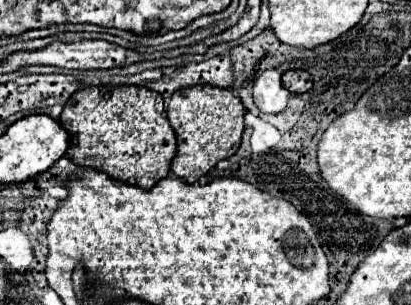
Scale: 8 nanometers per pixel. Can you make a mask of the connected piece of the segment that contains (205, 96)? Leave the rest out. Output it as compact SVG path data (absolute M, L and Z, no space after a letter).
M193 85L175 91L167 105L167 119L177 135L177 155L171 163L171 171L183 181L195 183L199 177L207 175L209 169L213 169L221 159L235 155L245 129L243 115L245 107L241 99L229 89Z

